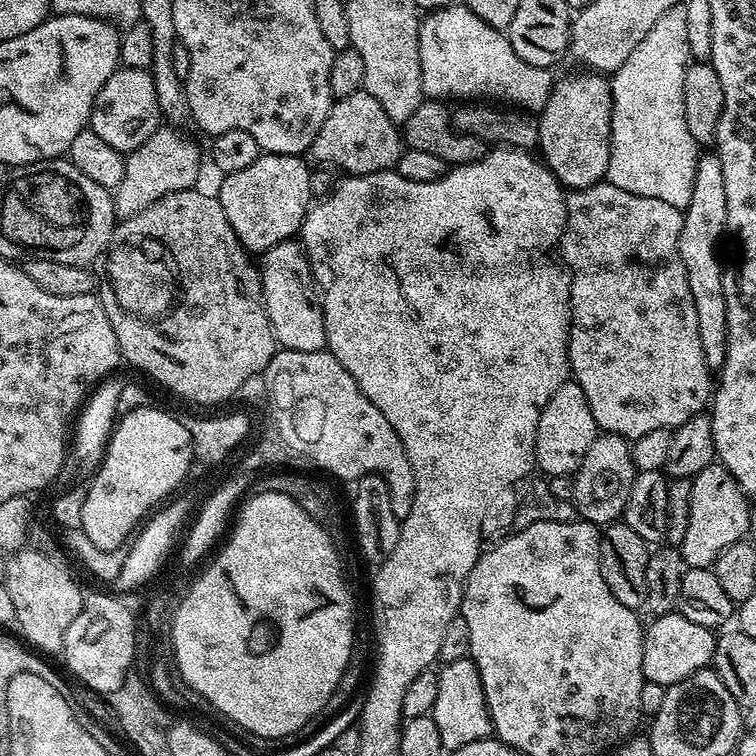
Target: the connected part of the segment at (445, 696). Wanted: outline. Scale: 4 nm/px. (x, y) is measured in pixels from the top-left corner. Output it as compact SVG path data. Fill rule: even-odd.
M470 658L450 662L439 669L437 675L438 694L430 713L438 734L442 737L442 746L449 753L470 742L487 740L493 735L490 710L486 706L486 694L482 690L482 678L478 666Z

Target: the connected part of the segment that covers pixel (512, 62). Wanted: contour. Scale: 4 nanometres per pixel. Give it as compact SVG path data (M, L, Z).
M462 2L429 11L420 21L418 54L422 62L425 97L441 102L503 102L538 114L552 93L554 76L549 69L530 66L514 54L514 46L501 29L490 26Z

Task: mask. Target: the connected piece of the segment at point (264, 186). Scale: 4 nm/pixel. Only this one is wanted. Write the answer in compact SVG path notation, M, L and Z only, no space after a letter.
M261 154L246 170L227 173L220 184L218 199L241 246L250 254L270 251L278 242L299 233L304 215L313 203L310 164L300 156Z

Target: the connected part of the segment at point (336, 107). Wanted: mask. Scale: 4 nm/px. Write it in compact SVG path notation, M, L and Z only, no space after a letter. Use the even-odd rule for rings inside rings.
M361 90L333 103L330 114L326 114L326 122L322 122L322 130L318 130L318 134L314 138L310 156L313 161L316 159L316 162L321 165L331 166L341 173L350 176L365 176L366 174L395 169L401 151L401 129L386 114L386 110L382 110L382 104L378 102L378 98Z

